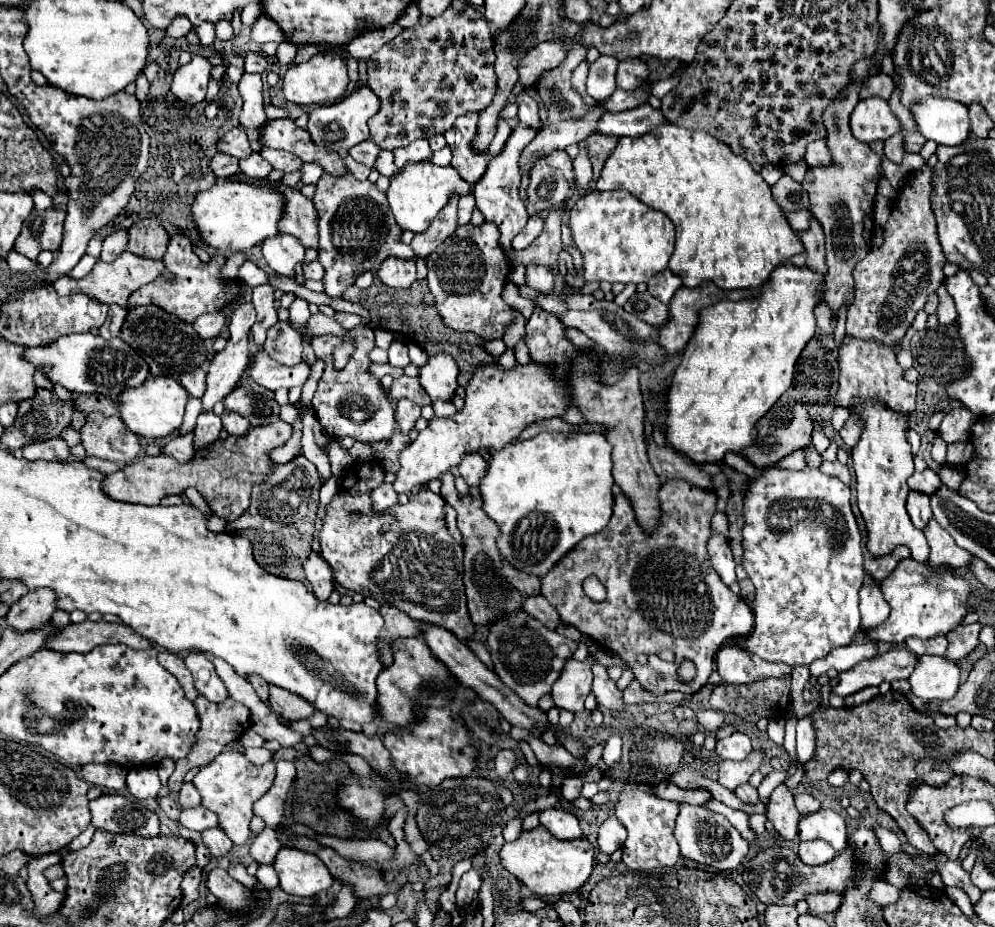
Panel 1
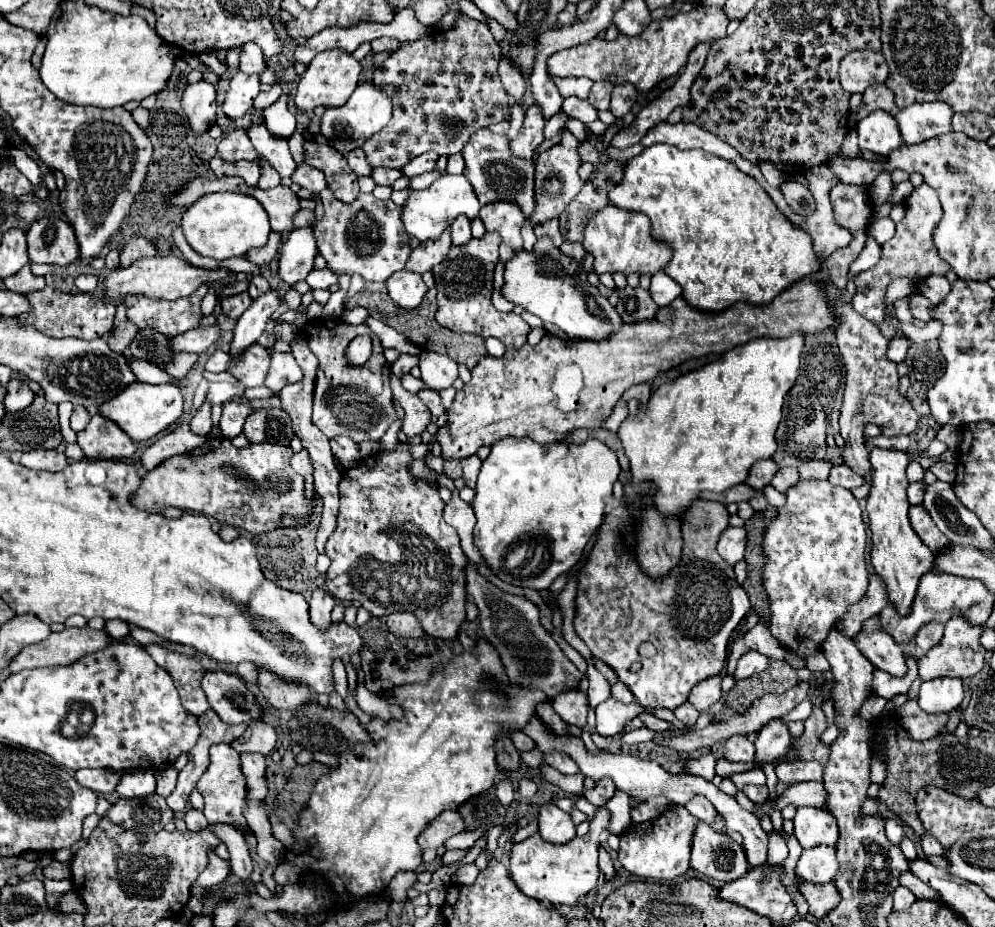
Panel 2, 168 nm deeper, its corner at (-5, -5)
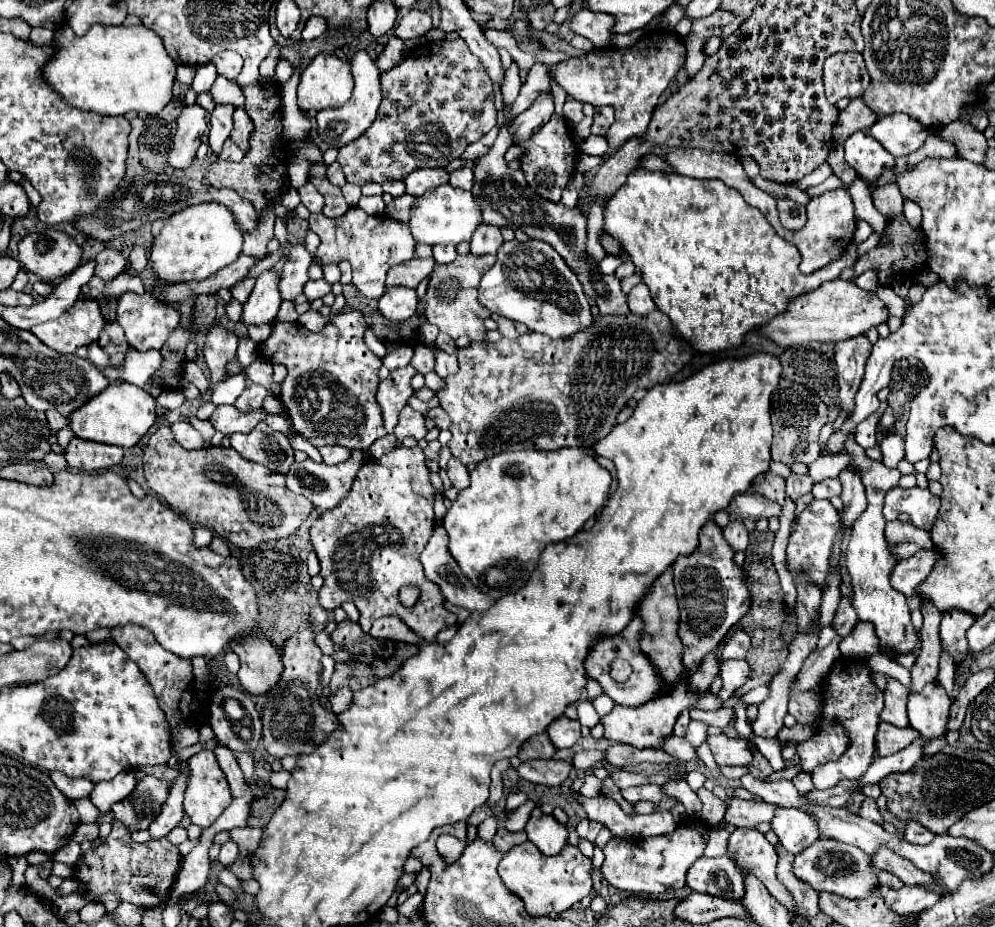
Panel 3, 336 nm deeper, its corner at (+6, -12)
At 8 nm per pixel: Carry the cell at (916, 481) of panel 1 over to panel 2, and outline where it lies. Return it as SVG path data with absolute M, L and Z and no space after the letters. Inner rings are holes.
M914 482L914 484L910 484L908 486L908 502L912 504L912 506L916 506L916 504L922 504L922 494L924 494L924 482Z

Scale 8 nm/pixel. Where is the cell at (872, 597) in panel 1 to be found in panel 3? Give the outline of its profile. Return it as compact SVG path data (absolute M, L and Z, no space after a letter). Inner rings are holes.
M887 677L887 689L883 693L885 693L885 709L881 713L881 719L897 727L909 725L907 709L905 709L909 691L895 677Z

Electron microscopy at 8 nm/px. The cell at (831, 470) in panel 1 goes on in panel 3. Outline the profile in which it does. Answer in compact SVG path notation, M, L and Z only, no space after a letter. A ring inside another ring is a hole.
M825 479L813 485L813 497L815 499L831 499L835 495L841 495L841 481L835 479Z

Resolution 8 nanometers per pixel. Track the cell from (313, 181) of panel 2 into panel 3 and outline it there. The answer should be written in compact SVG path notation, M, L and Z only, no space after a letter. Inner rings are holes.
M309 181L305 185L301 185L299 189L299 197L301 203L311 211L311 213L319 213L323 209L323 195L315 189L315 185L311 185Z

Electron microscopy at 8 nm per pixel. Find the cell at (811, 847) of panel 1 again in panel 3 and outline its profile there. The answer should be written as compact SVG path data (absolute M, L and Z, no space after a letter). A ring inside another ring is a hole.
M817 839L803 853L795 855L793 871L795 871L795 877L799 877L799 881L811 885L815 891L823 889L847 899L865 899L871 895L873 887L879 885L877 873L867 853L863 853L855 845L847 845L847 843L839 843L831 839Z

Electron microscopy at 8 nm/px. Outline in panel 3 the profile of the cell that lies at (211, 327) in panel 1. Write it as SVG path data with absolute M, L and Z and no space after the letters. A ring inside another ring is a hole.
M129 349L127 359L123 365L119 365L117 373L115 369L103 369L103 375L109 377L109 381L129 381L139 387L143 387L153 373L159 371L159 365L163 363L163 355L157 349L149 349L147 353Z

